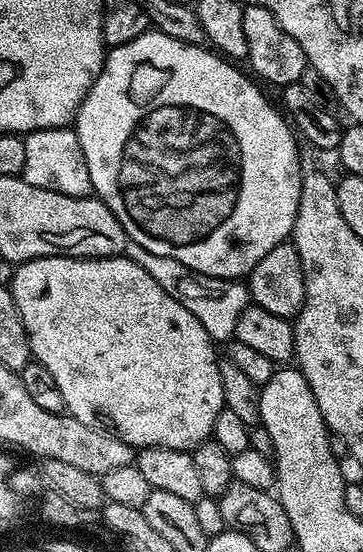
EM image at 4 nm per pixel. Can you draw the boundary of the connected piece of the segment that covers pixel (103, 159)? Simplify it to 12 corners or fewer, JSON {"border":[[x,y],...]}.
{"border":[[144,33],[76,119],[127,239],[242,280],[299,139],[233,61]]}

